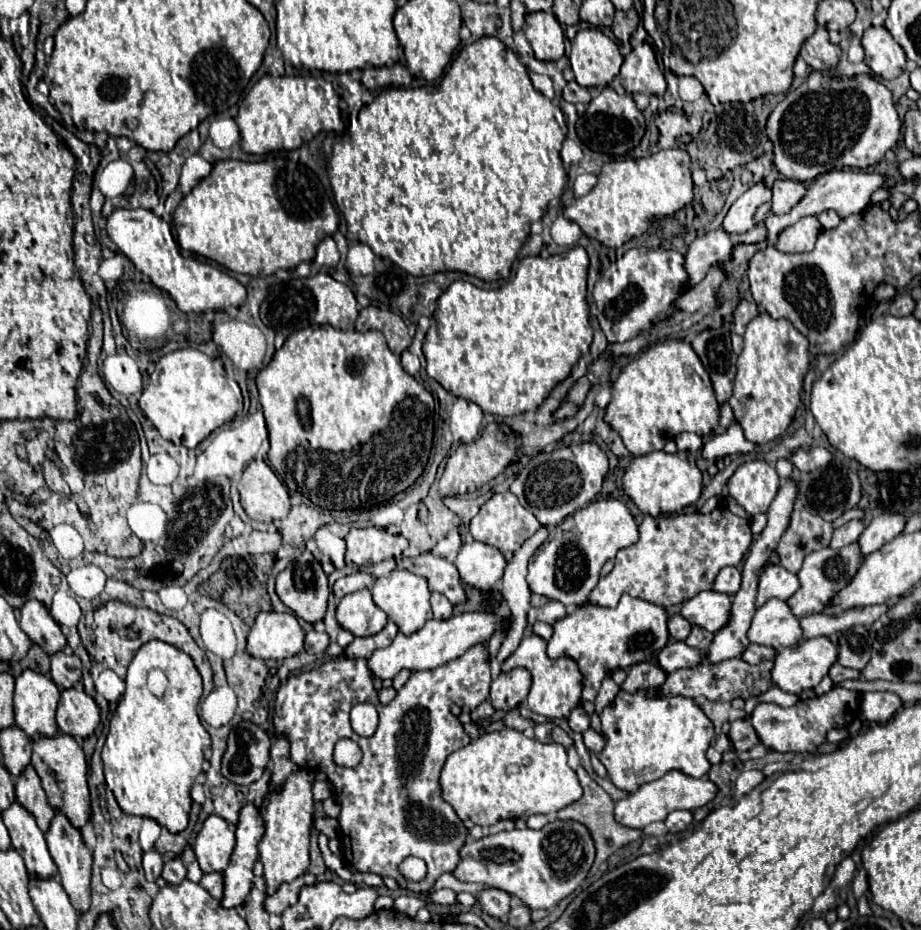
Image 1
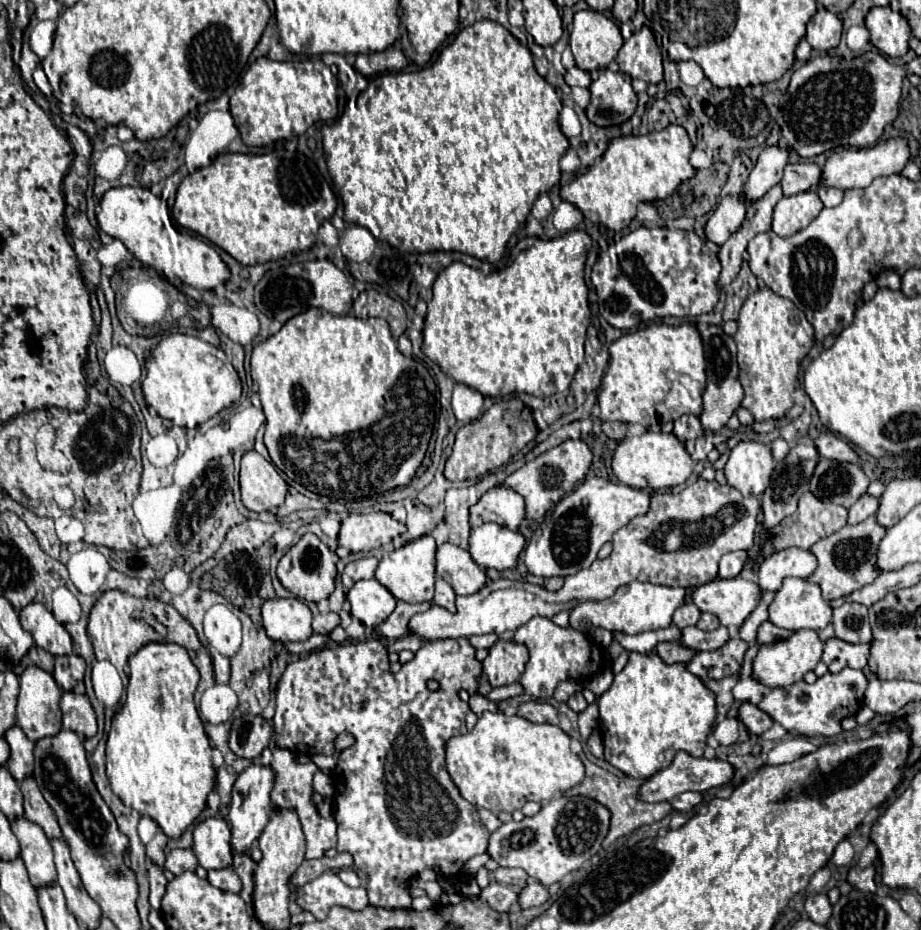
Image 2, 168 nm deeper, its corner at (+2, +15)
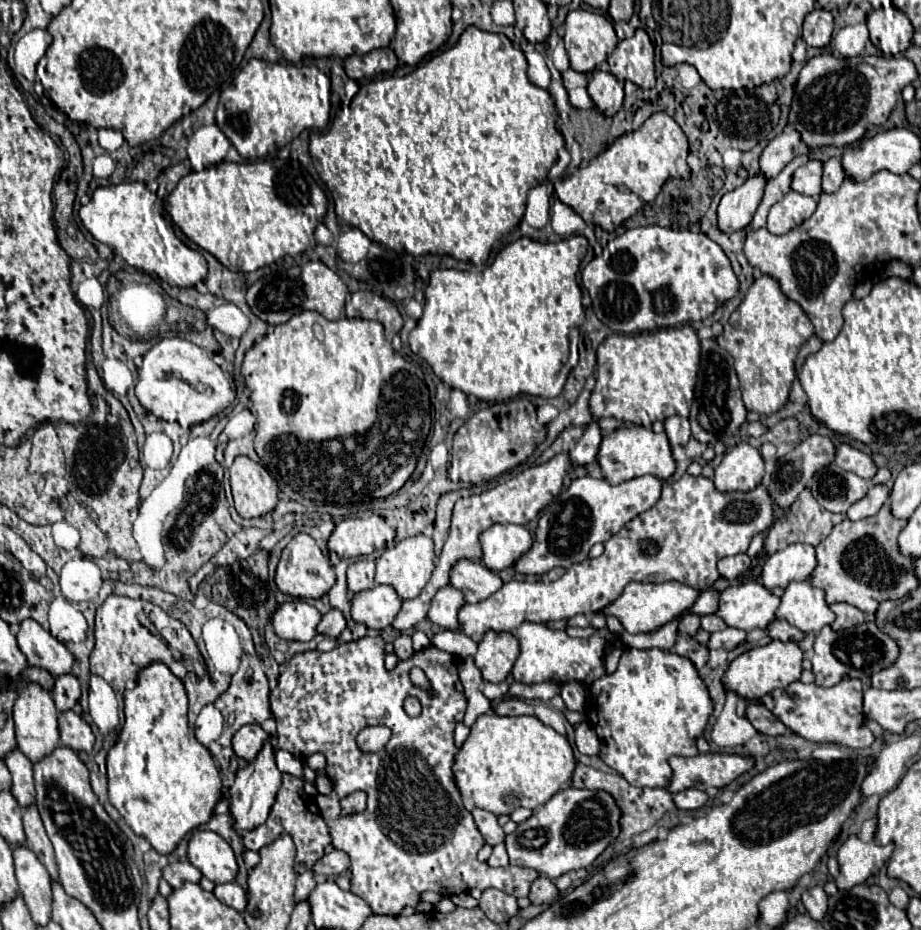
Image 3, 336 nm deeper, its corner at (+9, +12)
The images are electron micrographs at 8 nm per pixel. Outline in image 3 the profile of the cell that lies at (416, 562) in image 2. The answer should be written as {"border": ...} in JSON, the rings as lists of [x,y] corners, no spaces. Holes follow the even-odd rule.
{"border":[[[418,534],[402,540],[376,560],[376,582],[392,586],[402,600],[408,600],[416,598],[424,590],[432,570],[434,570],[434,544],[424,534]]]}

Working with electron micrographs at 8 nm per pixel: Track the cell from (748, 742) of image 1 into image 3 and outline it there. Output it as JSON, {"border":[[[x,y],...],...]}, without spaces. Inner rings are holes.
{"border":[[[752,702],[746,708],[746,718],[750,720],[750,724],[756,728],[756,732],[760,734],[768,734],[768,736],[778,736],[786,732],[786,726],[774,718],[774,714],[770,710],[766,710],[762,704]]]}

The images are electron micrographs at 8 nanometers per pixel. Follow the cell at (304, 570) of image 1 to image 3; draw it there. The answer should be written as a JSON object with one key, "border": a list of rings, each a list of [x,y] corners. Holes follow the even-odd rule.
{"border":[[[296,534],[284,548],[278,568],[276,568],[278,590],[292,598],[314,600],[314,598],[322,598],[324,594],[328,594],[328,590],[334,586],[334,582],[336,582],[336,574],[330,566],[330,560],[322,554],[316,540],[308,534]]]}

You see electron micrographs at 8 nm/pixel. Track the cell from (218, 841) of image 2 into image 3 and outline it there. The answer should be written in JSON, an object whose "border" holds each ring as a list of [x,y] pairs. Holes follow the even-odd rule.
{"border":[[[196,830],[188,840],[188,860],[214,884],[232,882],[238,866],[232,848],[212,830]]]}

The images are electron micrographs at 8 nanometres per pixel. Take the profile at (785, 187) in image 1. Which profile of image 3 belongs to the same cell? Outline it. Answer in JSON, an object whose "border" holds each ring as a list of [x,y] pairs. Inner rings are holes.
{"border":[[[810,160],[808,164],[804,164],[802,168],[798,168],[794,172],[790,188],[794,192],[806,194],[806,196],[820,196],[820,192],[822,192],[820,178],[822,178],[822,162]]]}

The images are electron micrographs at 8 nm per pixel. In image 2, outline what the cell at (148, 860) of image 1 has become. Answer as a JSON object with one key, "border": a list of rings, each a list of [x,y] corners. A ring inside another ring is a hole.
{"border":[[[155,865],[149,867],[149,883],[151,883],[151,895],[149,895],[151,907],[153,907],[153,909],[161,909],[161,899],[163,899],[163,895],[165,895],[167,879],[165,879],[163,871],[157,869]]]}

